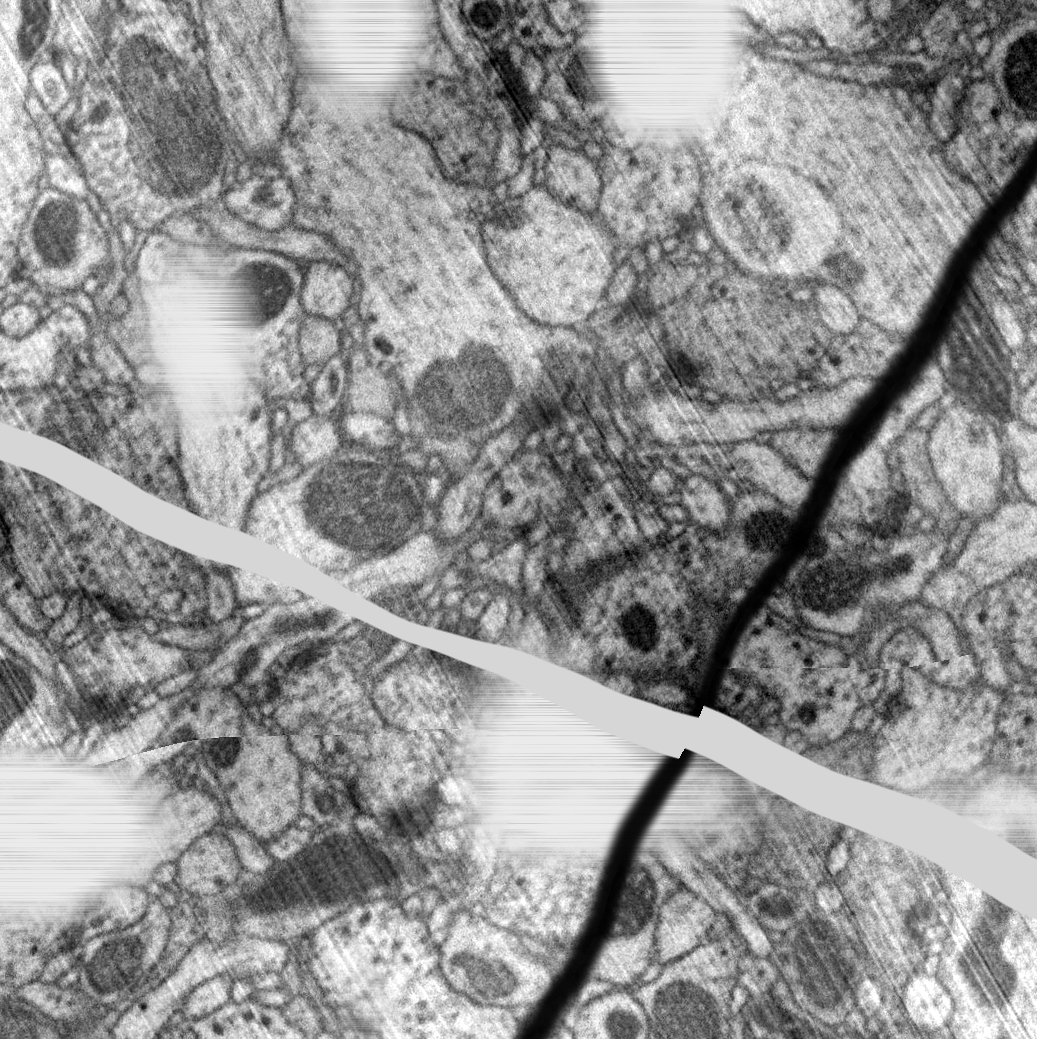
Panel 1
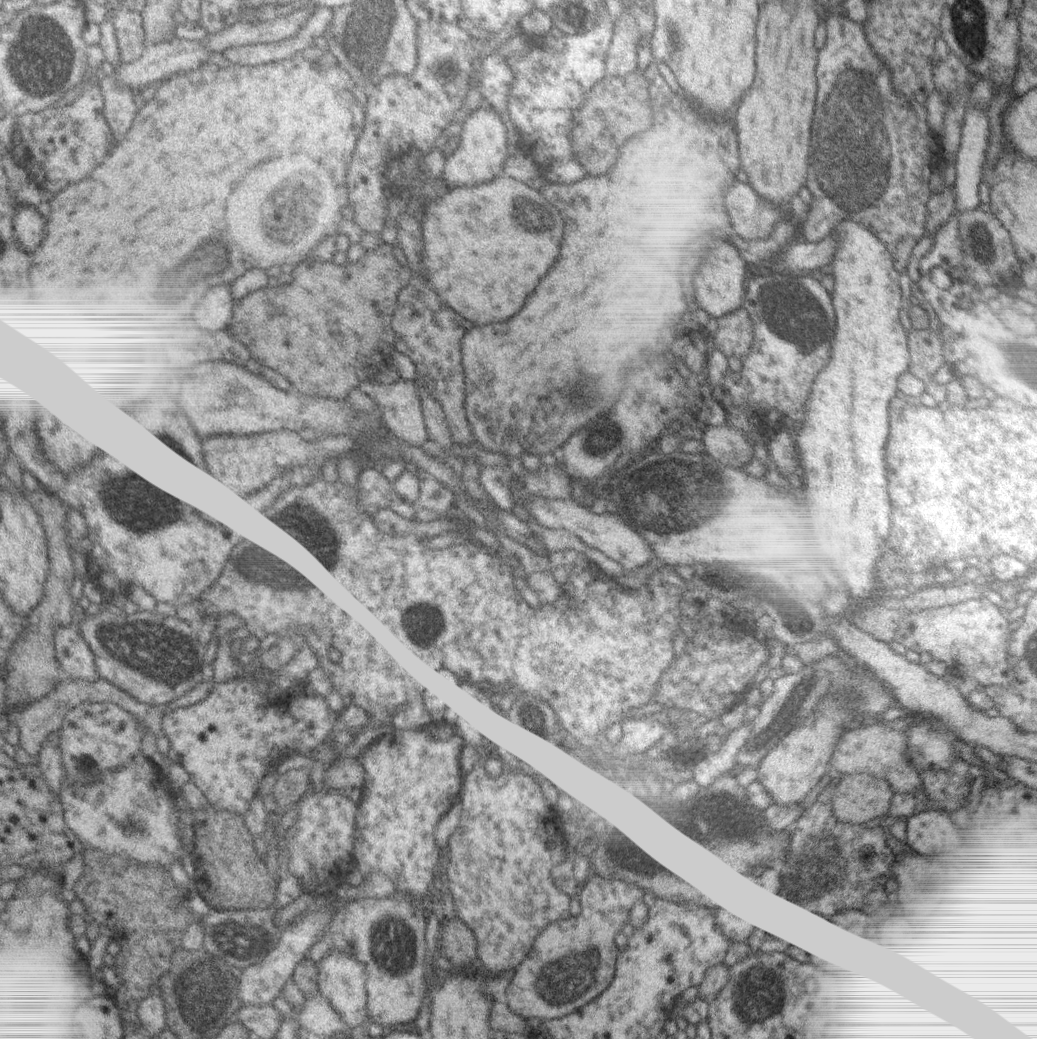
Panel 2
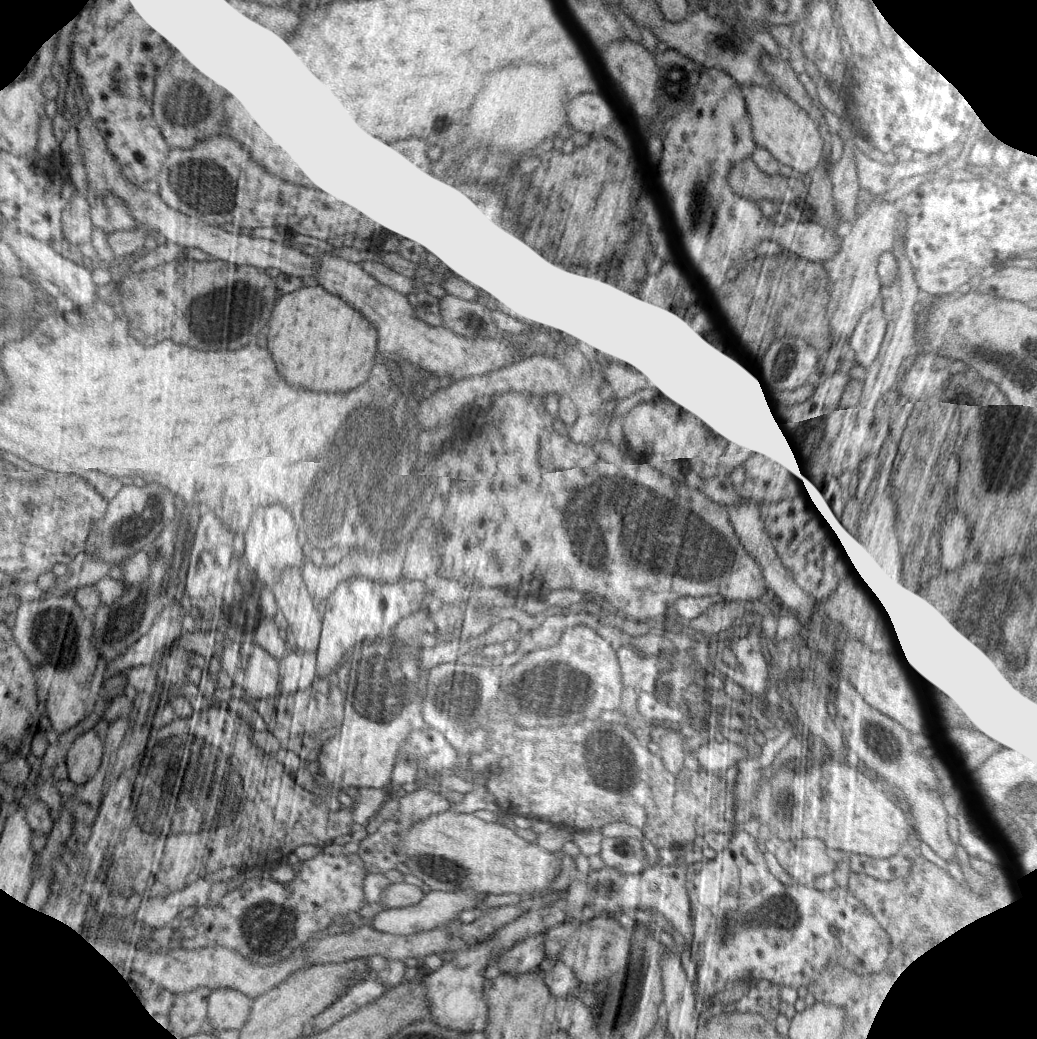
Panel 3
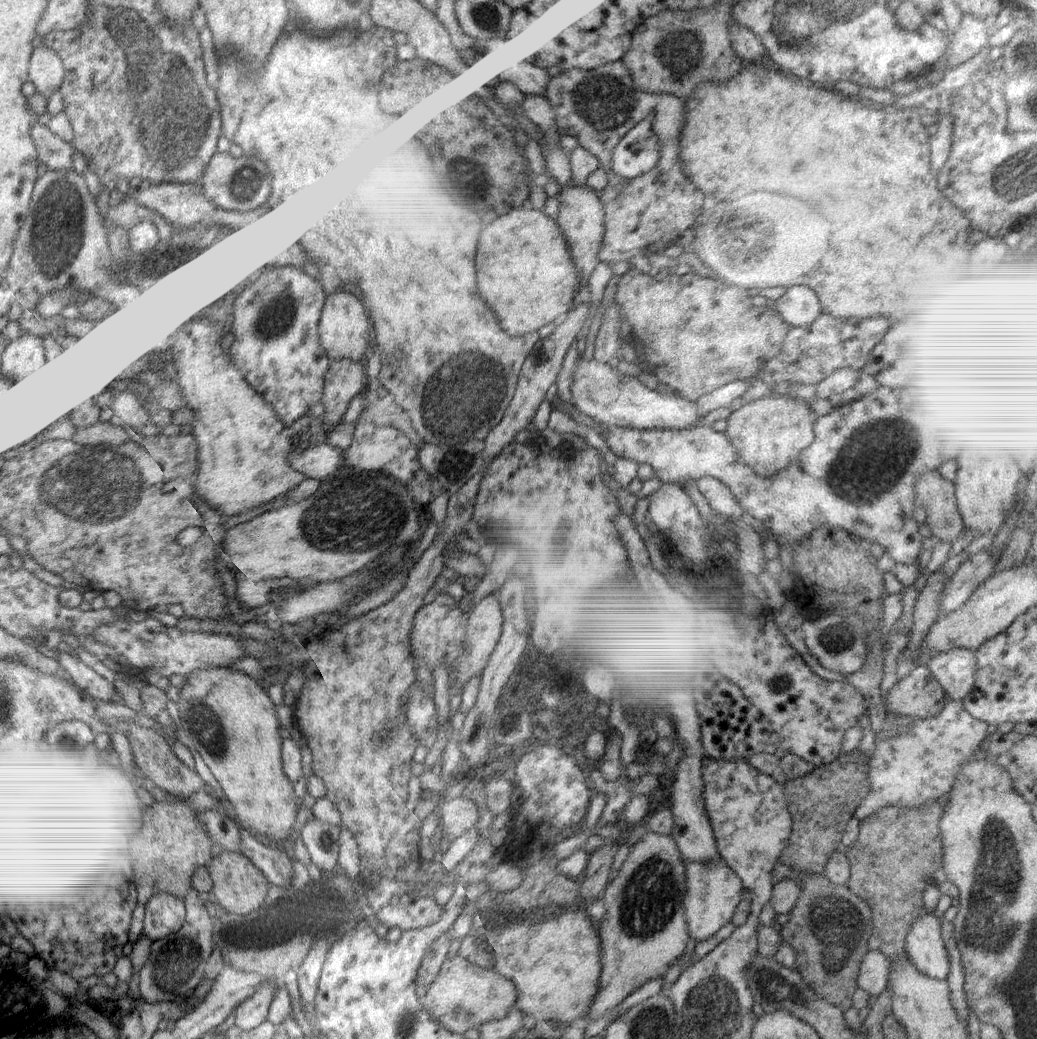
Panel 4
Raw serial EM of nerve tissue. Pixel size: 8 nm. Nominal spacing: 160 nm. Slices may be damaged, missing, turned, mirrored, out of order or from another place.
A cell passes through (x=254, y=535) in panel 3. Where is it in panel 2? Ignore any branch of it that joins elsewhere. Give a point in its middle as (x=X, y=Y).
(x=717, y=286)

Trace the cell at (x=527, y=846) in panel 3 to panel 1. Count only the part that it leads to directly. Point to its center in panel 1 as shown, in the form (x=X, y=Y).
(x=244, y=744)

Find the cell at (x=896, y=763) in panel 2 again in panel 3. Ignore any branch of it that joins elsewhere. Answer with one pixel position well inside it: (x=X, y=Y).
(x=523, y=1006)

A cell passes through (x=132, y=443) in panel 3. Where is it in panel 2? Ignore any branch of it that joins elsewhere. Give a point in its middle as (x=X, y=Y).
(x=528, y=386)

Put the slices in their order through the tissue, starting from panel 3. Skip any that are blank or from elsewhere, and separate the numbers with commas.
3, 4, 1, 2

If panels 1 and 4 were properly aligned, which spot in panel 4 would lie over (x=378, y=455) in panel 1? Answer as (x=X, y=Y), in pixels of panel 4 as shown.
(x=393, y=471)

